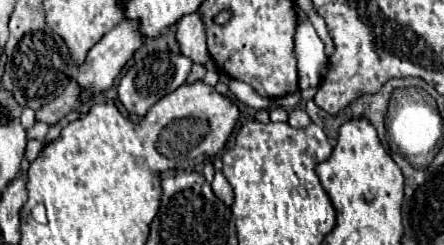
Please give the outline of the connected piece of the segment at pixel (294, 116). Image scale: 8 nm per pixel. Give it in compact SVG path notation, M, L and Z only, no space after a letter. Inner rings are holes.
M293 108L293 110L289 112L289 126L293 126L293 128L305 128L305 126L309 126L309 124L311 124L311 120L309 120L309 116L307 116L305 110Z

